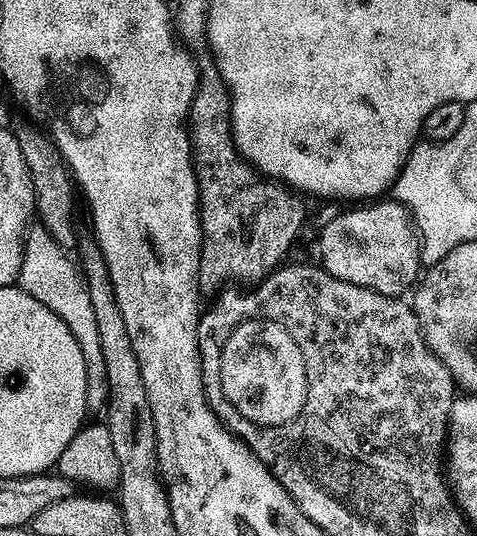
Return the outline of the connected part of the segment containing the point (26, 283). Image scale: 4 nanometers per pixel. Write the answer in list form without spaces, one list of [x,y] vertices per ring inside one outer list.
[[[40,225],[30,226],[25,233],[25,252],[19,276],[19,285],[35,301],[47,305],[67,329],[71,329],[71,337],[79,341],[79,349],[83,349],[83,365],[87,365],[87,408],[90,412],[100,412],[109,399],[107,389],[107,369],[103,365],[103,348],[99,346],[99,328],[95,325],[95,312],[91,309],[91,293],[87,293],[85,276],[80,266],[69,260],[70,252],[61,247]]]

